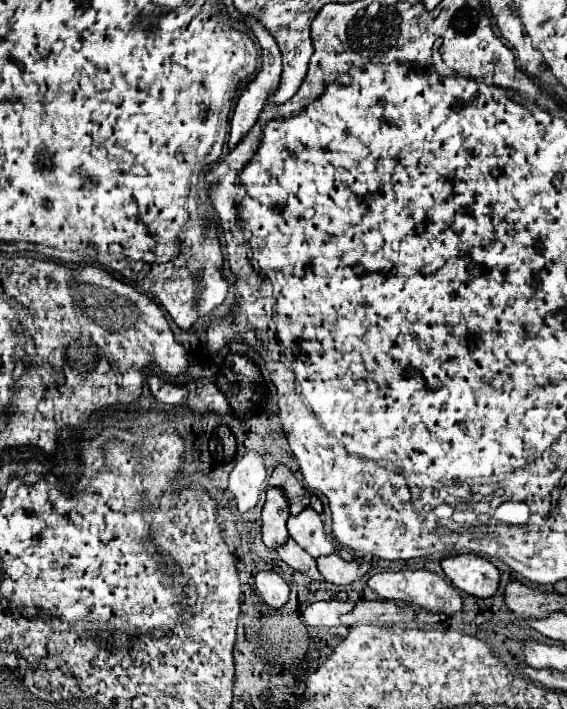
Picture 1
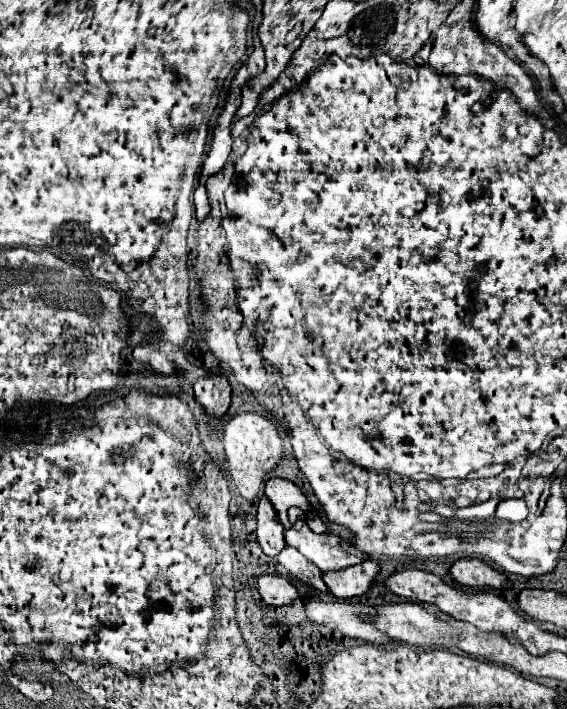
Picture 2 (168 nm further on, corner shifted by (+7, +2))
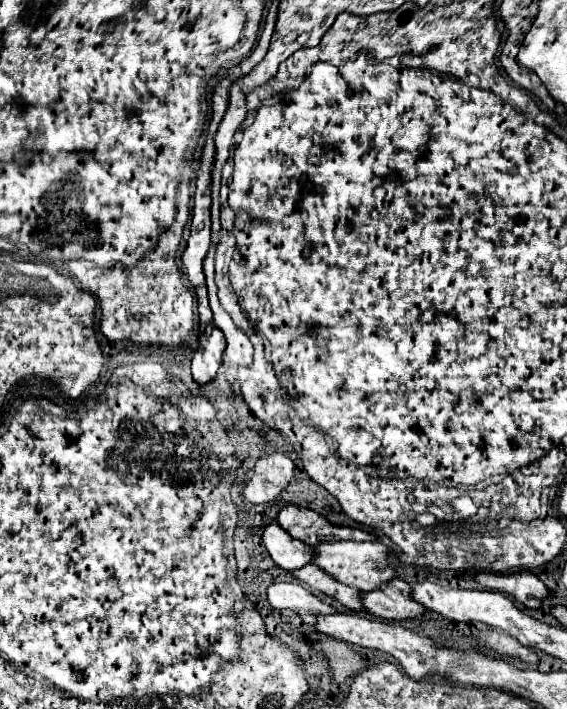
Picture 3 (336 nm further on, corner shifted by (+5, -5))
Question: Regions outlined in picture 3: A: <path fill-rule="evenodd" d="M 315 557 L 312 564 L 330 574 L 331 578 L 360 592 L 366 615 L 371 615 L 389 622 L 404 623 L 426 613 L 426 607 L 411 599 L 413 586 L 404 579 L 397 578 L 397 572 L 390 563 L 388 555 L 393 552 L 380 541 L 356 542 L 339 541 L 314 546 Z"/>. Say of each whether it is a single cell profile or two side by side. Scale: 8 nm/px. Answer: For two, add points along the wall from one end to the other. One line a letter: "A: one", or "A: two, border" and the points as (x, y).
A: two, border (396, 578), (392, 578), (377, 589), (363, 592)

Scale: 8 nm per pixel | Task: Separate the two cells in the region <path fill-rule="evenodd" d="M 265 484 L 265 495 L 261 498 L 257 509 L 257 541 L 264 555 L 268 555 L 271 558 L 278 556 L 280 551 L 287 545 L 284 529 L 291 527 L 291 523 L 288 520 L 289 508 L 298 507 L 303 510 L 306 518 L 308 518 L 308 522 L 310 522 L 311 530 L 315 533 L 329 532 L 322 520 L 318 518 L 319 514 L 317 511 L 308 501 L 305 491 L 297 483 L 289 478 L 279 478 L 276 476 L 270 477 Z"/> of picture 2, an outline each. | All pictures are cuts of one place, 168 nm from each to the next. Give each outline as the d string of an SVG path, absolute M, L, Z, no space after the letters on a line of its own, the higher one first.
M270 477L265 483L265 496L272 502L272 507L276 510L280 523L285 529L291 527L288 518L289 508L298 507L308 518L310 528L315 533L329 532L319 514L308 501L305 491L297 483L289 478Z
M265 495L261 498L257 510L257 541L264 555L273 558L287 545L285 527L280 523L272 502Z

